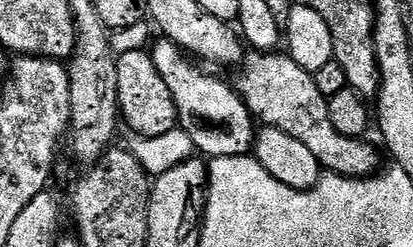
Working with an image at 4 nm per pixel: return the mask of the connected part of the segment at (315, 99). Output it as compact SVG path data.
M247 52L240 68L236 92L249 107L250 116L263 126L284 131L292 135L292 139L300 139L300 143L316 155L323 170L339 173L341 177L368 177L379 172L378 153L369 145L369 140L345 137L332 127L332 119L328 115L329 100L320 95L314 74L297 66L285 52Z

